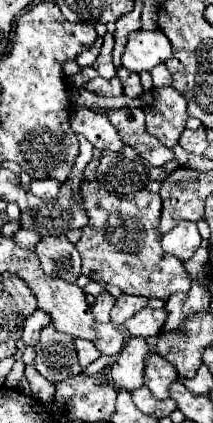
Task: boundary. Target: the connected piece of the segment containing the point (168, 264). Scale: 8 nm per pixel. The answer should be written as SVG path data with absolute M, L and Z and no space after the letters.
M83 180L81 194L89 212L89 222L83 228L81 240L75 244L83 260L81 274L87 274L91 280L119 286L125 294L145 298L169 298L175 292L189 292L191 278L183 262L161 248L157 226L163 200L159 194L137 190L121 196L101 188L97 180Z

